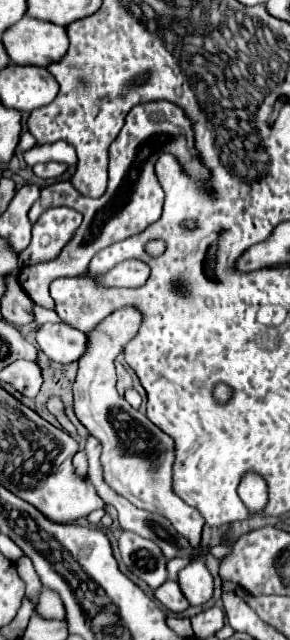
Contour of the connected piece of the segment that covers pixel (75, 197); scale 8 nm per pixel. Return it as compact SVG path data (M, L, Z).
M158 100L158 102L148 102L148 104L138 104L130 110L126 116L126 124L114 144L110 146L110 182L108 190L100 198L86 198L82 196L70 182L54 182L46 188L42 188L42 194L38 202L30 208L28 218L32 222L38 220L38 216L52 208L52 206L68 206L78 212L82 212L84 222L78 228L76 236L70 240L70 244L60 252L58 258L52 262L44 262L38 266L26 266L22 268L18 282L24 288L24 292L40 306L44 308L54 308L54 300L48 294L48 286L56 278L74 278L82 276L88 272L88 264L92 256L118 242L124 240L126 236L134 236L142 232L146 226L156 222L160 218L163 210L165 194L158 178L154 174L154 162L162 154L162 150L184 150L184 158L188 158L188 166L196 166L196 180L202 180L206 184L208 170L202 166L196 146L194 146L194 128L186 112L176 106L174 102Z

